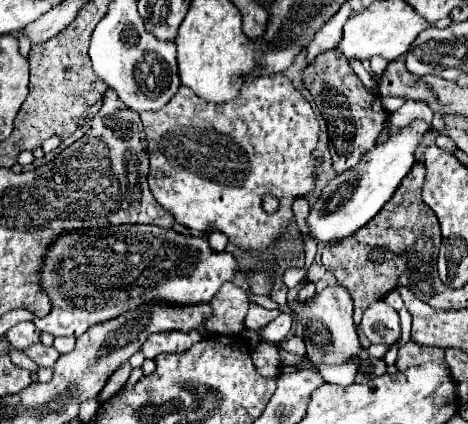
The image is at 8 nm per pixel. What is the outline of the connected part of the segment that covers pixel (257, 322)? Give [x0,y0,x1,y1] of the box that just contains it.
[244,302,280,330]

